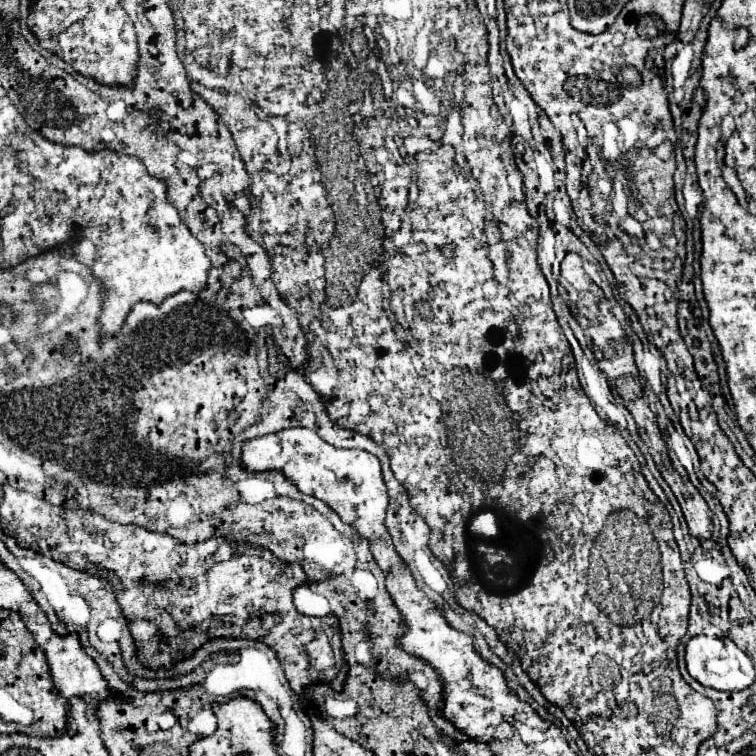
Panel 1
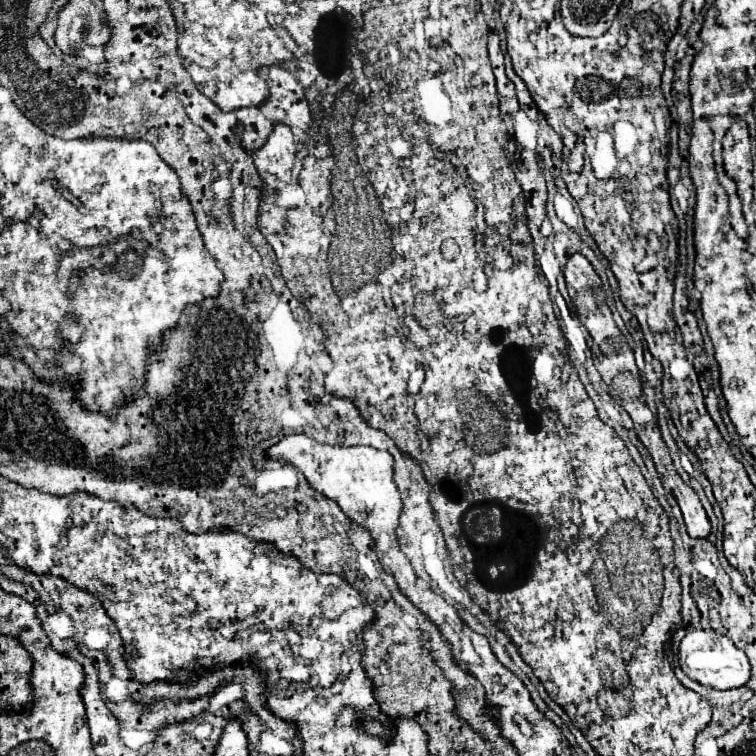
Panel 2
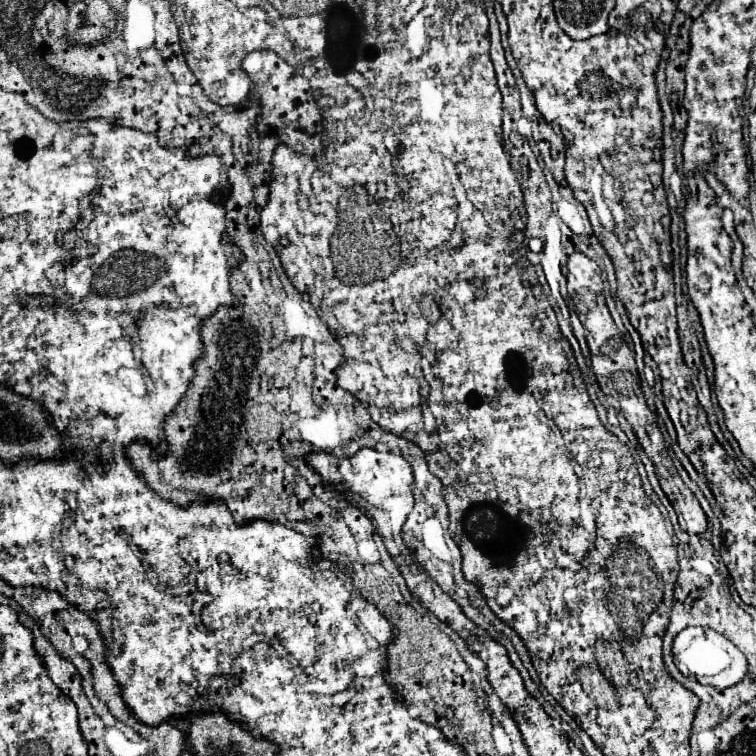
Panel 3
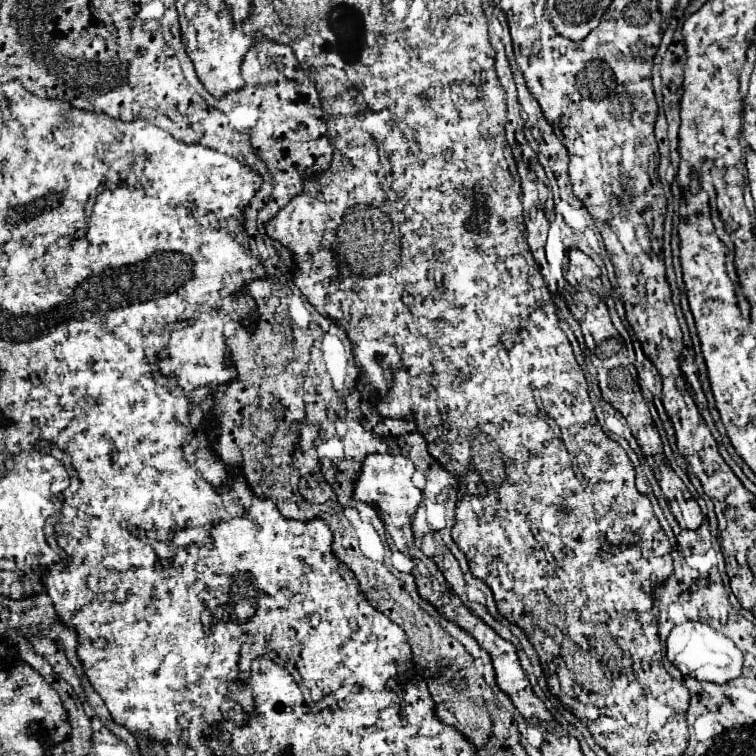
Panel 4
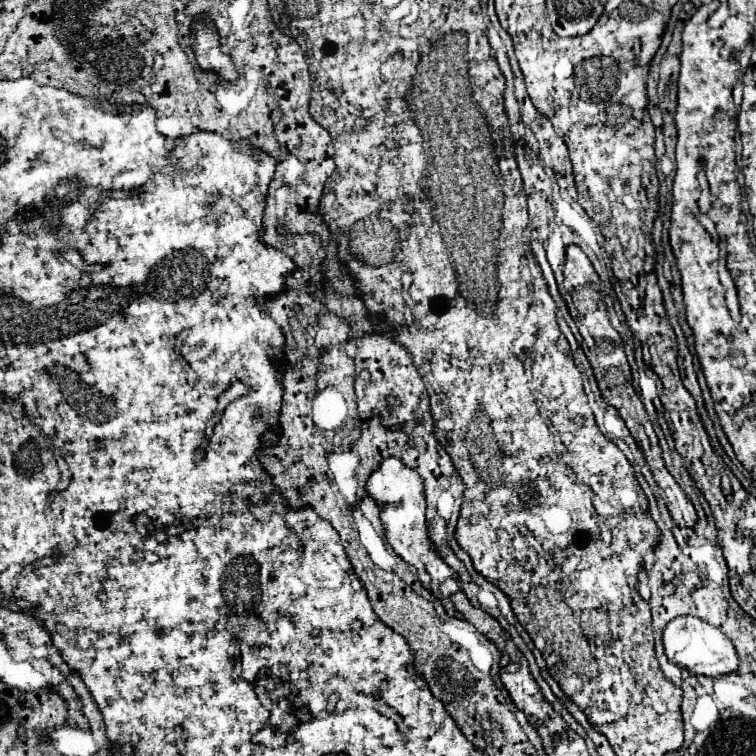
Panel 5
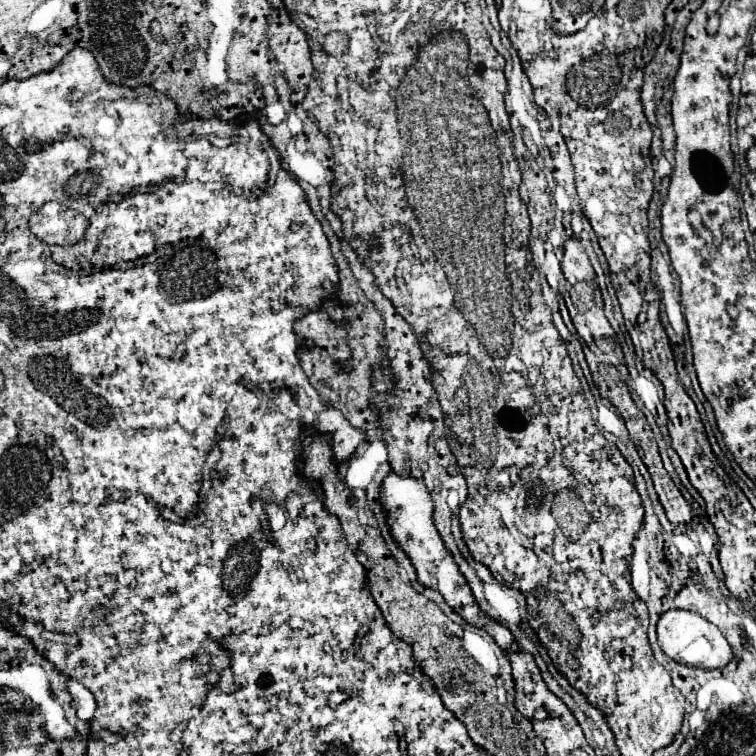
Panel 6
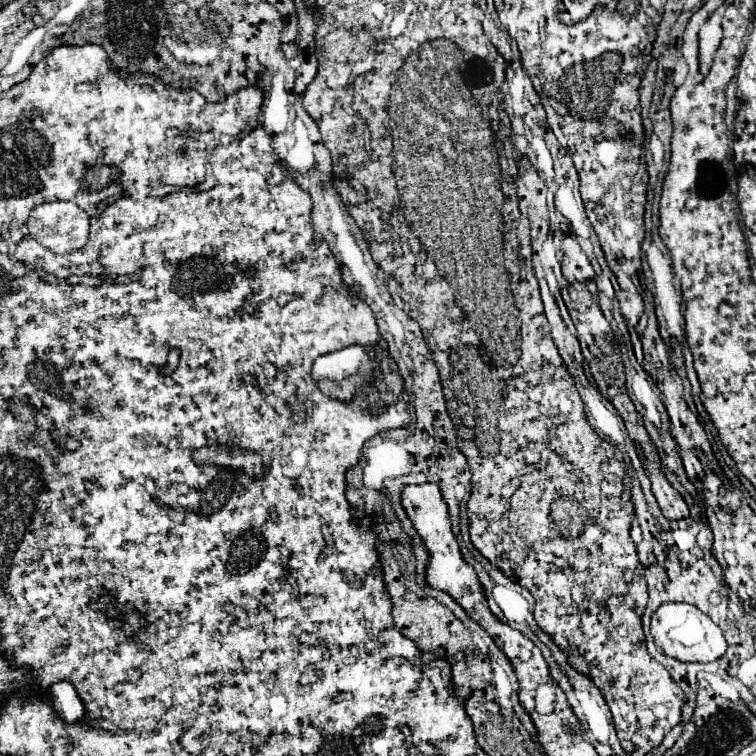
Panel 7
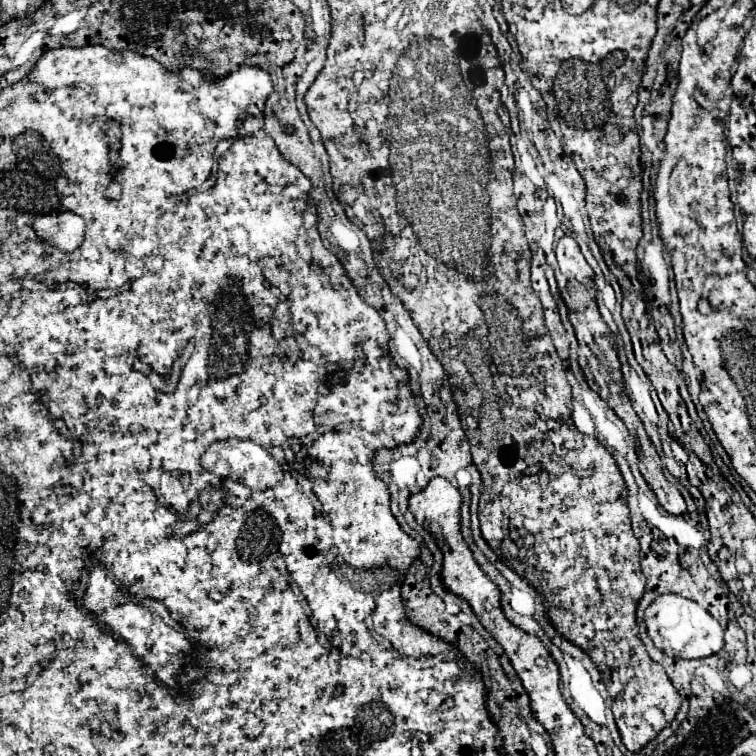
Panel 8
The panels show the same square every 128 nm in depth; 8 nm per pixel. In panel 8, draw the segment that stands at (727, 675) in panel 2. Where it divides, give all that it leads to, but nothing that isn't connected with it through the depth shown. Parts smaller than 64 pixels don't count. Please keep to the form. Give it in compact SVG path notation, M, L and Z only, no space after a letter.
M662 594L658 600L654 600L648 606L644 620L656 648L674 658L706 658L718 654L724 646L722 626L696 602L678 594Z

